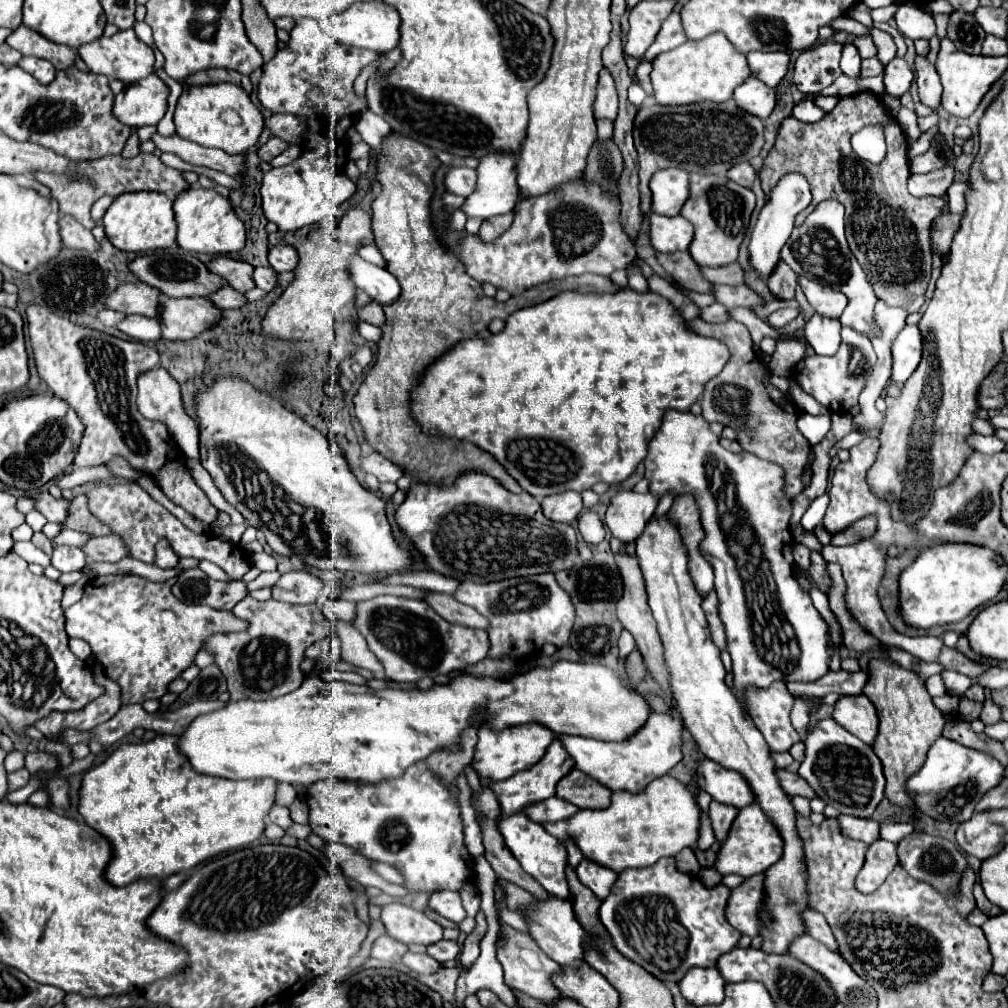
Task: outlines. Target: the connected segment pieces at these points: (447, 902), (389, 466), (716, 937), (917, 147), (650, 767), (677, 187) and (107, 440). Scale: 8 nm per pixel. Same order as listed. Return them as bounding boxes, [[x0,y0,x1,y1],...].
[[427,892,465,924],[363,452,403,482],[599,858,741,982],[907,127,938,160],[555,714,683,792],[651,168,689,216],[27,306,219,524]]

